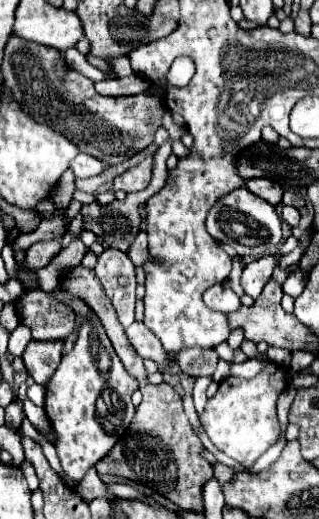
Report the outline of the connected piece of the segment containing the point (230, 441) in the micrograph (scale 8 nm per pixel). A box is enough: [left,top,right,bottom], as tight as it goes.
[201,363,287,469]

